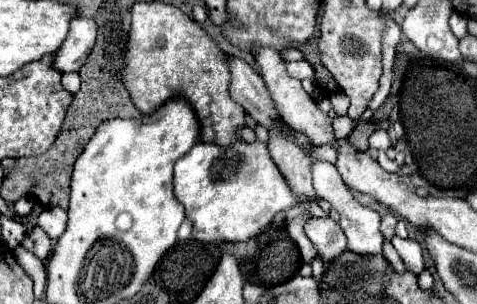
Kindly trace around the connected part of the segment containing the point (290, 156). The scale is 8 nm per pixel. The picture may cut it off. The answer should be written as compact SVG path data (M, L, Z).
M277 129L269 131L269 135L269 155L293 189L297 203L315 203L317 193L311 181L311 155L307 157L289 137L279 135Z

